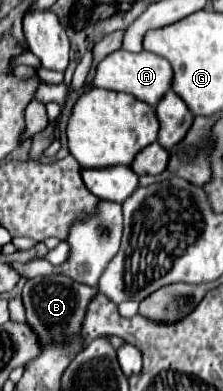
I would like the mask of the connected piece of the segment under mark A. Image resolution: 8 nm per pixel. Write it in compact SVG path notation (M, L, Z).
M116 50L98 64L94 86L104 88L104 90L126 92L126 94L136 96L138 100L144 100L150 106L156 106L158 100L162 100L162 94L166 94L172 88L172 82L174 82L172 74L174 74L174 70L172 70L170 62L156 54L150 54L146 50L138 52L138 54L130 54L126 50Z

